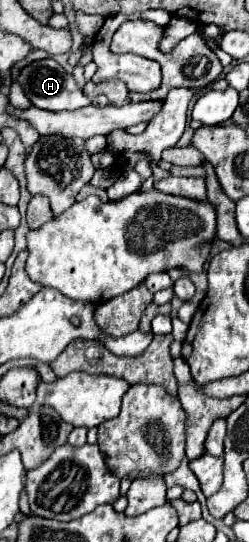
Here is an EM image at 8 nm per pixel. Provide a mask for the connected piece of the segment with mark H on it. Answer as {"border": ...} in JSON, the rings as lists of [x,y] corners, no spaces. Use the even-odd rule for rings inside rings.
{"border":[[[53,59],[35,61],[25,67],[17,83],[25,89],[29,101],[45,111],[77,111],[91,105],[91,99],[79,89],[73,75]]]}

